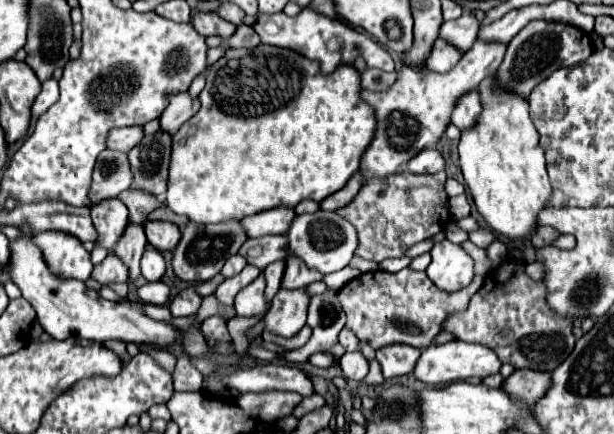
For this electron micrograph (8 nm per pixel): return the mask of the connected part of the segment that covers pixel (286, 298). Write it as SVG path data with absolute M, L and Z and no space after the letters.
M306 287L280 289L274 295L272 307L264 317L266 329L282 337L296 335L306 325L308 303L310 303L310 295L306 293Z

